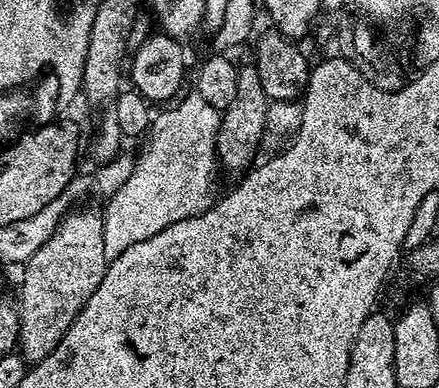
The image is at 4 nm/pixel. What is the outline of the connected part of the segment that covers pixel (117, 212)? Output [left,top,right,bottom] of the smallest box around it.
[103,95,221,262]

